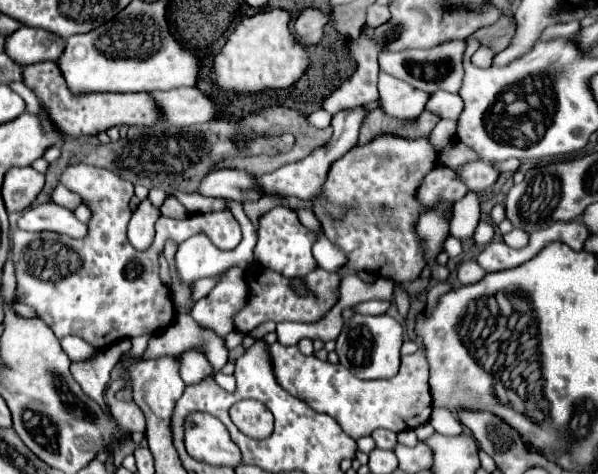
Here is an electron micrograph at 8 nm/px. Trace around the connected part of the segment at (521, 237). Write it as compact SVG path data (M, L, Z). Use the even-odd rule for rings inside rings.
M513 229L513 231L507 233L503 239L505 239L505 243L507 243L509 247L513 247L513 249L521 249L521 247L527 245L529 233L523 231L523 229Z

